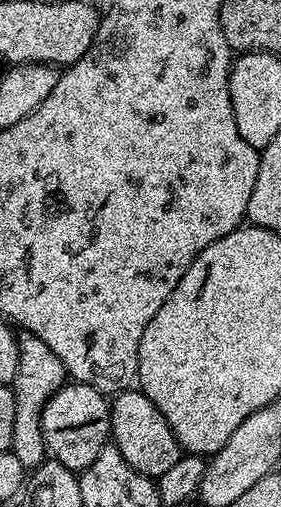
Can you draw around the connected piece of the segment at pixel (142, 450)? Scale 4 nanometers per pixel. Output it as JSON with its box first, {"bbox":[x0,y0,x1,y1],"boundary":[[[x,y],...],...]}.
{"bbox":[109,390,183,478],"boundary":[[[139,390],[119,392],[112,397],[109,410],[109,431],[111,443],[119,450],[123,462],[131,466],[139,474],[150,478],[160,478],[179,462],[183,449],[175,438],[171,426],[167,426],[167,418],[159,414],[155,402],[147,398]]]}

